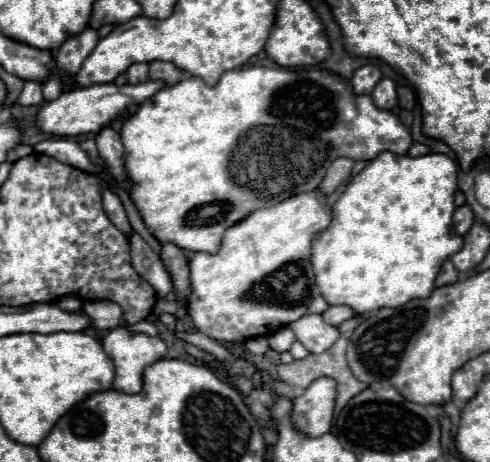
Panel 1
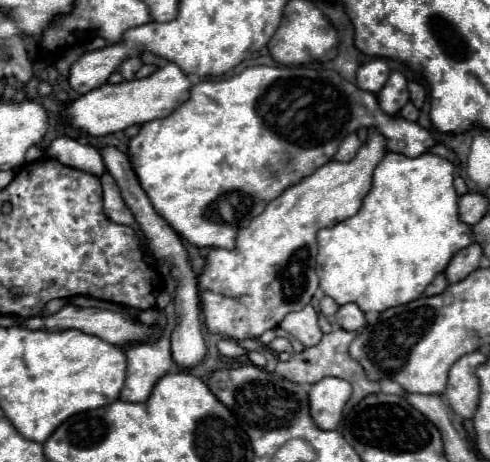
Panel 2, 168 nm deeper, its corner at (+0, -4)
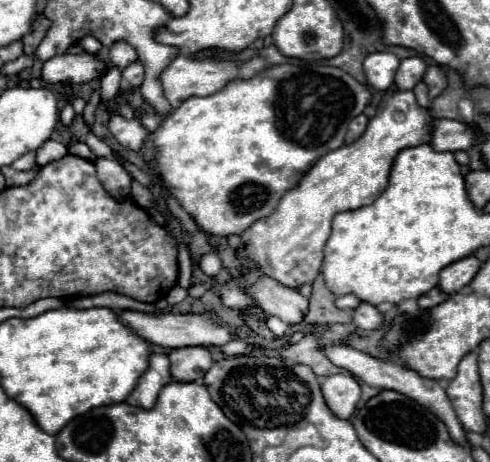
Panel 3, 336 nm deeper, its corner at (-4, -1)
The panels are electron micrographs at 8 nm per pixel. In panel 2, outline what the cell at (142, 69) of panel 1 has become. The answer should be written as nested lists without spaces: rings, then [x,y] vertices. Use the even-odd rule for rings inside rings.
[[[127,58],[127,60],[123,60],[121,62],[121,66],[119,66],[119,74],[125,78],[125,80],[131,80],[133,76],[135,76],[135,72],[141,68],[141,60],[139,58]]]

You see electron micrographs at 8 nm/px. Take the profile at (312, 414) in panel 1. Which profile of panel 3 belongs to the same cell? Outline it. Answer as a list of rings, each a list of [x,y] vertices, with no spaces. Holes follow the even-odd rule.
[[[337,373],[337,375],[329,375],[321,383],[321,393],[331,413],[349,419],[361,397],[361,387],[351,373]]]

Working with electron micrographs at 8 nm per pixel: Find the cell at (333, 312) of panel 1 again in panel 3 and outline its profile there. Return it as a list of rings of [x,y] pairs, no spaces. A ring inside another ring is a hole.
[[[361,301],[353,313],[353,325],[357,329],[377,329],[383,325],[383,315],[369,303]]]

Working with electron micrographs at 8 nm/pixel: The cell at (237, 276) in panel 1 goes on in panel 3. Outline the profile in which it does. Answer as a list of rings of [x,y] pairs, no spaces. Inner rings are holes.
[[[387,91],[377,107],[377,115],[369,121],[365,133],[351,145],[343,145],[327,155],[323,155],[295,185],[289,189],[271,215],[255,221],[243,235],[243,245],[239,253],[251,257],[253,269],[247,269],[239,281],[235,277],[225,283],[219,297],[225,307],[239,311],[241,315],[267,319],[259,303],[245,291],[247,285],[259,281],[259,277],[271,277],[283,287],[299,289],[301,285],[311,285],[321,273],[323,247],[331,233],[333,215],[343,211],[353,211],[371,205],[387,187],[389,171],[395,155],[413,145],[429,143],[431,139],[431,119],[427,119],[427,109],[419,107],[413,91]]]

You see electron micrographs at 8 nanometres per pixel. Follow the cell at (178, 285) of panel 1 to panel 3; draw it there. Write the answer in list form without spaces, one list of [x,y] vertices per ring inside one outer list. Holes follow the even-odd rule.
[[[179,347],[171,349],[171,375],[175,381],[201,381],[211,369],[213,359],[207,347]]]

